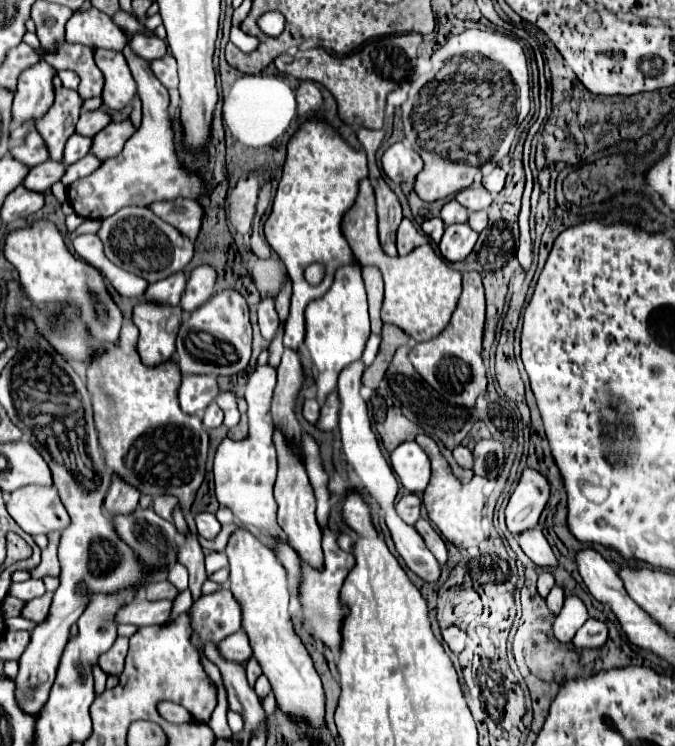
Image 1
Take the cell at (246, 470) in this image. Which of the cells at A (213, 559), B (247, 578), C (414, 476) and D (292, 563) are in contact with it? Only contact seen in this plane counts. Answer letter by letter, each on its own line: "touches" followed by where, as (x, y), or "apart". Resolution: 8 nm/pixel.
A: apart
B: touches (253, 532)
C: apart
D: touches (279, 543)

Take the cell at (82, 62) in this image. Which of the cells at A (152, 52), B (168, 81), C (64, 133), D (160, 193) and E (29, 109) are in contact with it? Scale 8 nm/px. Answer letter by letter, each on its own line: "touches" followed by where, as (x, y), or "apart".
A: apart
B: apart
C: touches (80, 94)
D: apart
E: touches (50, 63)

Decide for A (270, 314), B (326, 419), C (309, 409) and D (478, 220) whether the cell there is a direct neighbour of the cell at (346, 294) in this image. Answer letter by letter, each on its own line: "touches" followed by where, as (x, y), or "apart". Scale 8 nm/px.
A: apart
B: touches (327, 395)
C: touches (317, 399)
D: apart

